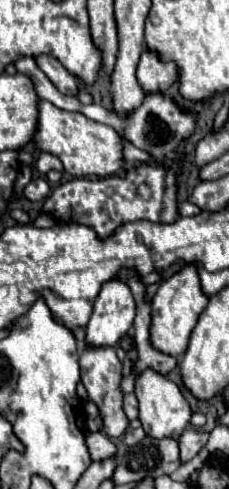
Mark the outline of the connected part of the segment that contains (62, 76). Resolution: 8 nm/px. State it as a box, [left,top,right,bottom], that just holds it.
[35,55,77,95]

